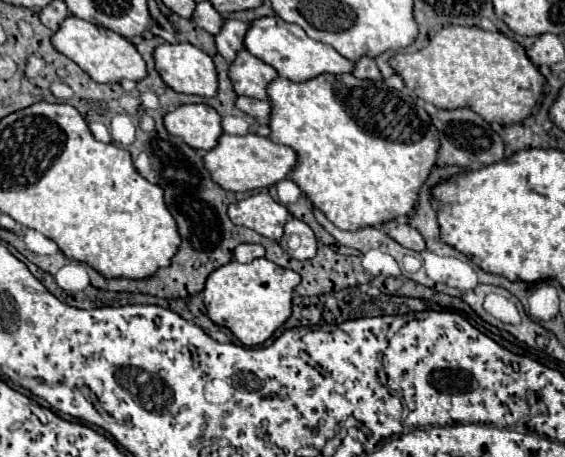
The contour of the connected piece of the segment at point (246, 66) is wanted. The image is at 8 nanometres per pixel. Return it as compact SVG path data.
M242 50L236 56L236 62L230 66L230 78L236 94L250 96L256 100L268 98L268 84L278 78L278 72L262 62L260 58Z

